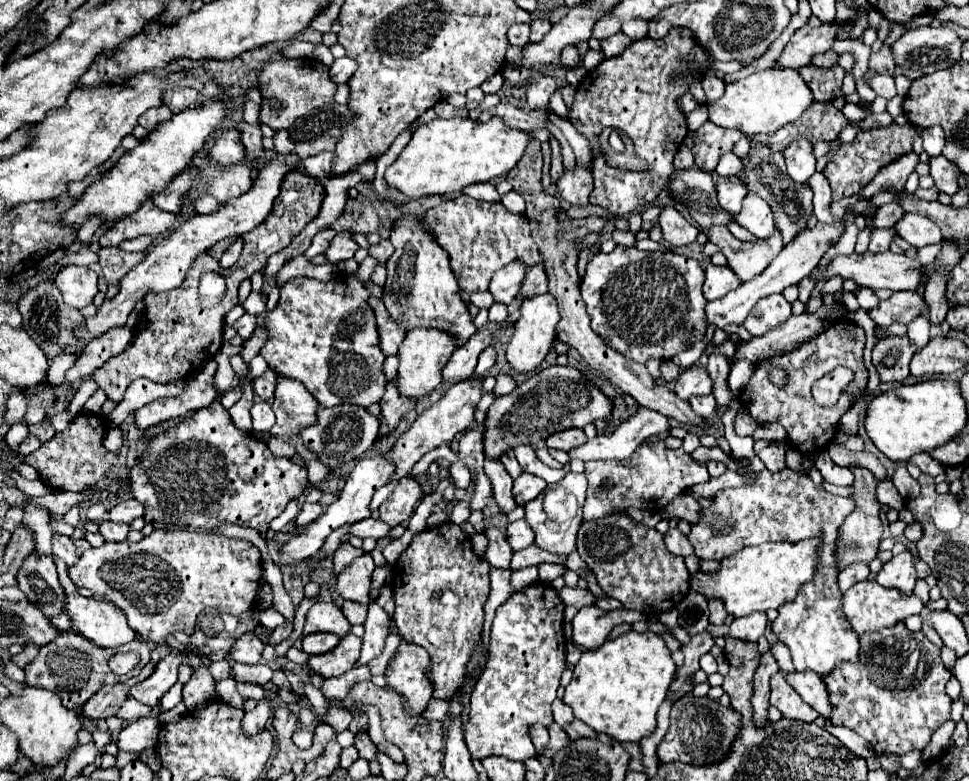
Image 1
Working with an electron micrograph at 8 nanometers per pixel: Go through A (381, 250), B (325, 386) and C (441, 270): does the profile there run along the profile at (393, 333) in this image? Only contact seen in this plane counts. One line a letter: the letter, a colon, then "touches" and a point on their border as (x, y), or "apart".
A: apart
B: touches (376, 326)
C: touches (391, 317)

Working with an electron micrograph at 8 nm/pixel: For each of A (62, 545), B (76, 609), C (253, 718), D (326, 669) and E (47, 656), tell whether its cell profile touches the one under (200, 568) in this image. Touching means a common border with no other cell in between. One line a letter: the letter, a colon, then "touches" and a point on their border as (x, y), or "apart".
A: touches (75, 561)
B: touches (124, 615)
C: apart
D: apart
E: touches (145, 640)

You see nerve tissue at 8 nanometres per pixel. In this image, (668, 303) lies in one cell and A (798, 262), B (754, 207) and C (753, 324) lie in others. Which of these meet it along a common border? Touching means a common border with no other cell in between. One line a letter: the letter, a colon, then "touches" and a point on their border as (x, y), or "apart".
A: touches (705, 313)
B: apart
C: apart

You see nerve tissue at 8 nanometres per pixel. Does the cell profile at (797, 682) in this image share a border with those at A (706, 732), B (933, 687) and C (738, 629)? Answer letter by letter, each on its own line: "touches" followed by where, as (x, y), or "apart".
A: apart
B: touches (827, 696)
C: apart

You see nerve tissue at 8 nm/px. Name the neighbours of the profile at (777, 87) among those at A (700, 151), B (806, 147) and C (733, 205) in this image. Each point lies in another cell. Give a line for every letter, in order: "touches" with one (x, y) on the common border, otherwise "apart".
A: touches (726, 127)
B: apart
C: apart

